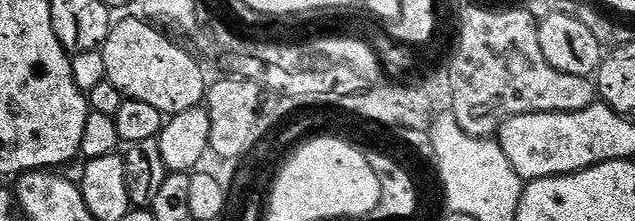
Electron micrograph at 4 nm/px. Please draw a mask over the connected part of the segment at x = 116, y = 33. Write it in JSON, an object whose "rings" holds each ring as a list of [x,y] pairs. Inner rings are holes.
{"rings":[[[137,17],[117,20],[108,32],[102,46],[105,78],[114,83],[125,98],[142,99],[142,103],[158,107],[158,111],[165,115],[197,108],[206,97],[204,73],[199,63],[182,46],[175,45],[167,32]]]}

